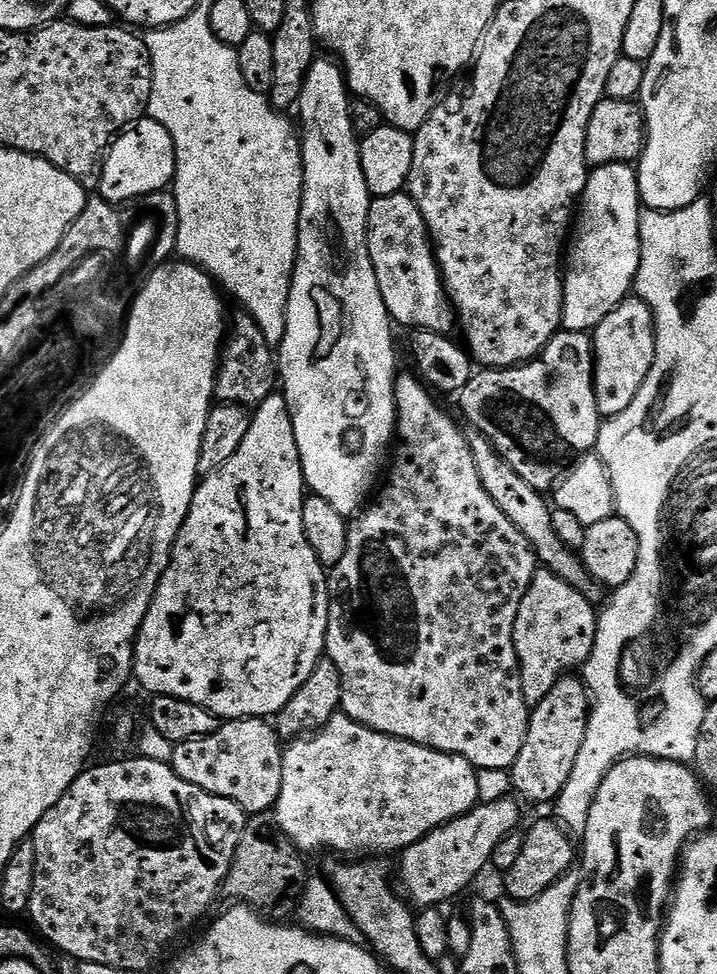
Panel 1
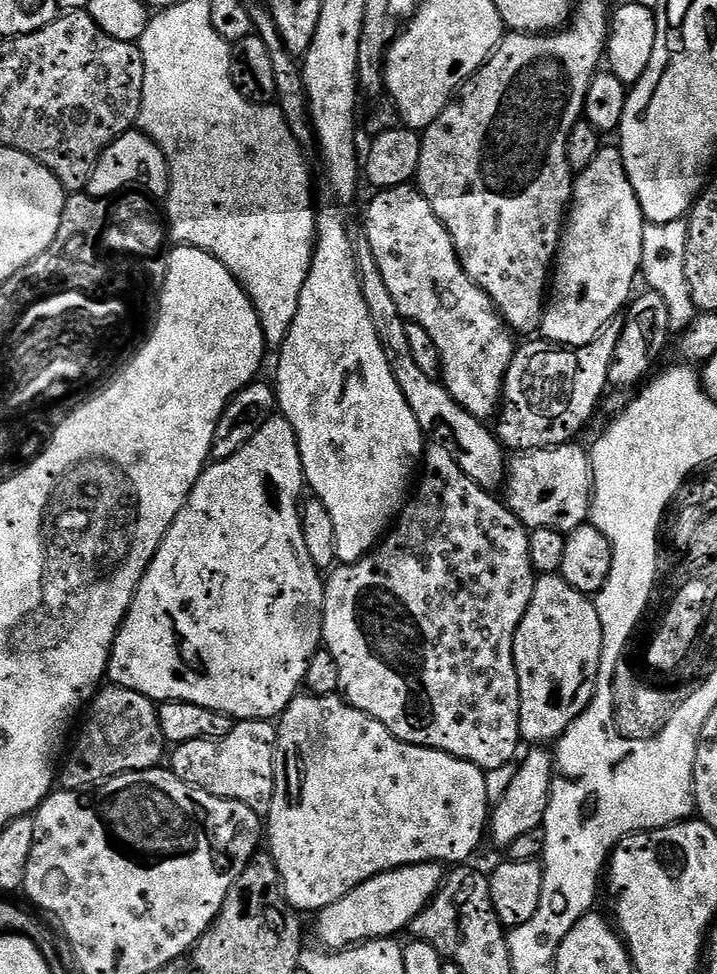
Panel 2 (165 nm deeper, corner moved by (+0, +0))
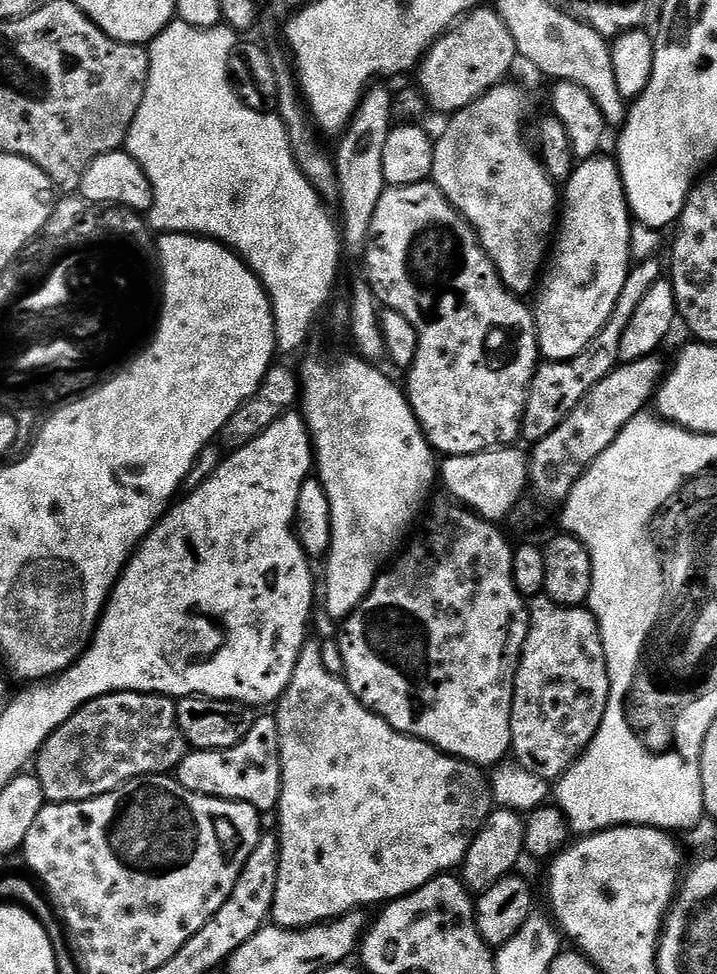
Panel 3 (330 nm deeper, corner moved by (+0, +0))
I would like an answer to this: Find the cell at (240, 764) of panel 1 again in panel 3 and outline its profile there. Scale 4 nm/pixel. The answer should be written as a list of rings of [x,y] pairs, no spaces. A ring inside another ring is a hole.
[[[257,715],[256,725],[246,734],[238,746],[222,750],[197,748],[188,751],[182,762],[174,769],[174,778],[186,790],[219,800],[236,800],[240,804],[254,806],[261,814],[275,809],[280,802],[282,786],[282,762],[275,715]]]

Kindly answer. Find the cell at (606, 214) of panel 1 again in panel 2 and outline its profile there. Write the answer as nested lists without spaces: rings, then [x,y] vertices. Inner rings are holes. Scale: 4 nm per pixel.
[[[601,147],[599,154],[594,158],[594,162],[590,162],[590,166],[586,166],[586,170],[582,170],[578,173],[572,185],[570,207],[566,213],[564,231],[560,234],[560,248],[556,251],[554,271],[550,277],[550,295],[547,297],[544,317],[540,323],[539,335],[543,337],[543,339],[547,340],[550,344],[563,344],[566,348],[586,346],[586,342],[590,342],[604,329],[606,322],[610,322],[615,316],[619,316],[625,311],[626,305],[634,296],[632,287],[635,286],[636,280],[638,284],[638,277],[641,275],[642,234],[644,233],[645,227],[644,211],[640,208],[638,198],[634,194],[634,186],[630,186],[630,178],[626,174],[626,166],[624,165],[624,159],[622,158],[619,147]]]

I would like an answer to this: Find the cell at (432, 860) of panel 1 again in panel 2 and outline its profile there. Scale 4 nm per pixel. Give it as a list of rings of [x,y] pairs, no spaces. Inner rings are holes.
[[[439,864],[402,866],[378,874],[350,890],[338,902],[326,906],[315,917],[315,943],[324,950],[350,948],[365,940],[383,940],[395,937],[411,925],[412,919],[436,897],[444,883],[446,872]]]

